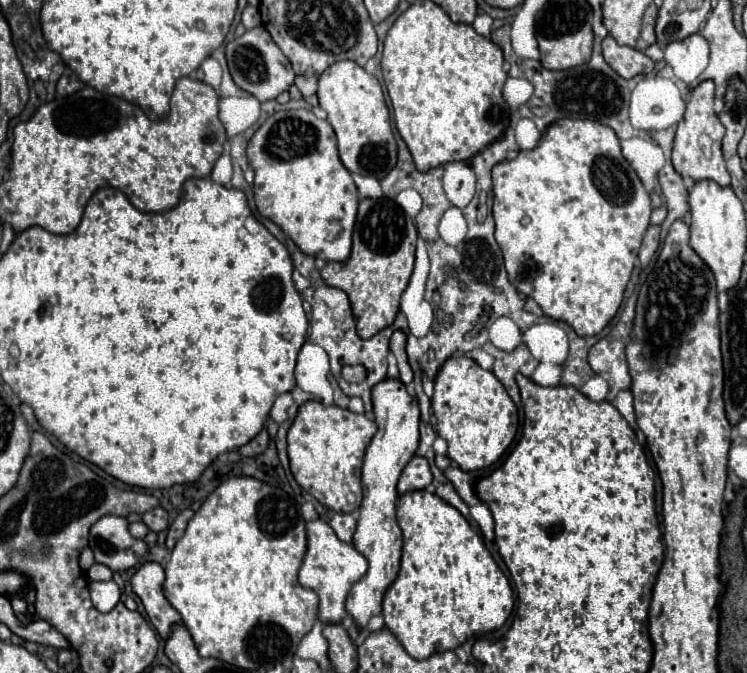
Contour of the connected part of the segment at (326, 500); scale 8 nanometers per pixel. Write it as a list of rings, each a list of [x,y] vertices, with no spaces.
[[[310,400],[298,408],[288,430],[288,458],[294,480],[322,506],[334,512],[356,512],[362,502],[362,460],[378,426],[364,414]]]

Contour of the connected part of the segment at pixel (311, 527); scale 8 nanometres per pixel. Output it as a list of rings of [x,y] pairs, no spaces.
[[[316,518],[306,522],[306,536],[308,536],[308,548],[306,556],[300,566],[300,584],[304,588],[312,588],[320,596],[320,608],[318,608],[318,618],[322,622],[340,622],[346,616],[346,596],[352,588],[354,582],[358,582],[368,568],[366,558],[352,546],[342,542],[334,530],[330,528],[328,522]]]

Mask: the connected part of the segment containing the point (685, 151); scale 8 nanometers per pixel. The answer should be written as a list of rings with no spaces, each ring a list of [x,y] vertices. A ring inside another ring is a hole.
[[[706,80],[690,92],[686,114],[676,130],[676,140],[674,140],[674,150],[672,150],[672,166],[682,178],[688,176],[694,182],[714,180],[718,186],[730,186],[730,174],[726,172],[726,164],[724,164],[722,150],[720,150],[724,126],[720,124],[712,106],[714,106],[714,84],[710,80]]]

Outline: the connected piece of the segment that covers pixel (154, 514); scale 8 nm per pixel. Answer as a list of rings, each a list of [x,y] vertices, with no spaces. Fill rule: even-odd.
[[[154,508],[142,516],[142,522],[152,530],[152,532],[162,532],[168,526],[168,514],[162,508]]]

